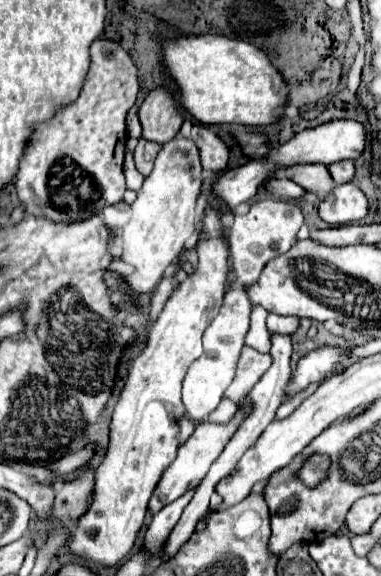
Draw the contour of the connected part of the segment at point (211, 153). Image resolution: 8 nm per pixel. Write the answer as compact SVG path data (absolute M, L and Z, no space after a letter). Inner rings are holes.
M194 126L192 142L198 146L200 162L204 170L210 170L214 174L220 174L226 170L228 148L214 132L210 132L206 126Z

